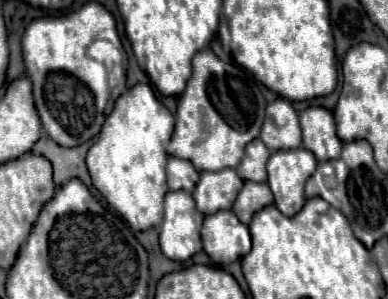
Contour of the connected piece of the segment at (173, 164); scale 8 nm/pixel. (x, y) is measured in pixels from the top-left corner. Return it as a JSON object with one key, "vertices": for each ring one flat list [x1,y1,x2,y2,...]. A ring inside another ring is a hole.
{"vertices":[[169,158,167,162,167,184,169,190,185,190,191,192,199,180,199,172,193,168,191,162,179,160,179,158]]}

